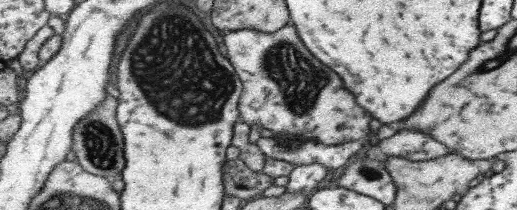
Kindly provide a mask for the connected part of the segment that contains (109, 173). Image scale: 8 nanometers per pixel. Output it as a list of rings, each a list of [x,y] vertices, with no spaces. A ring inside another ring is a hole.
[[[108,95],[106,101],[102,102],[97,110],[92,111],[77,124],[74,132],[73,151],[78,162],[87,171],[112,181],[122,175],[126,166],[124,136],[118,122],[119,102],[117,98]]]

